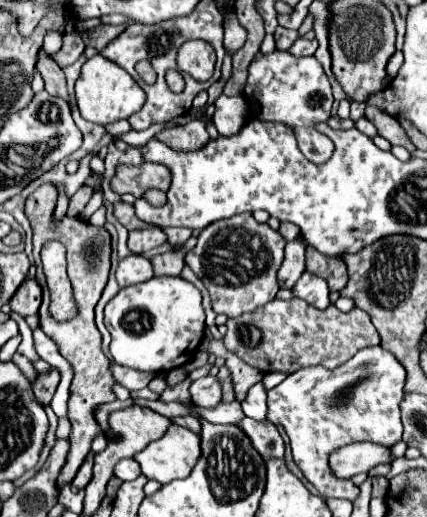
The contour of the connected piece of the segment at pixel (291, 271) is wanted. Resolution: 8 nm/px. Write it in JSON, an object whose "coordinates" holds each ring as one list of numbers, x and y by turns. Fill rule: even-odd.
{"coordinates":[[294,239,286,245,286,255,284,255,282,267,278,271,280,289,290,289,300,279,304,269,306,269,306,265,304,265,304,243]]}

